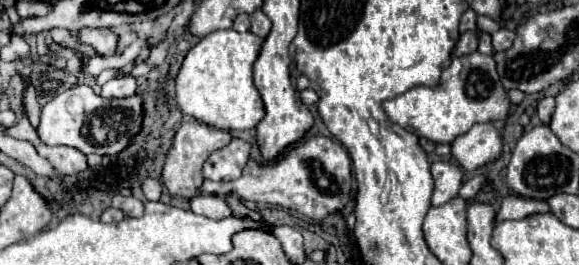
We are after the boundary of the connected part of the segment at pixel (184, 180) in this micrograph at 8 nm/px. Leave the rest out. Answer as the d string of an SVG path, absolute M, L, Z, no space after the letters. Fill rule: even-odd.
M187 121L187 123L181 123L181 127L177 129L175 137L173 137L173 143L167 151L167 157L165 157L165 165L163 165L163 173L161 173L161 181L163 185L169 189L169 193L173 197L193 197L197 195L197 189L199 185L203 183L203 175L201 175L201 167L205 163L205 159L219 147L227 145L231 141L231 135L227 131L221 131L221 129L215 129L215 127L209 127L205 123L199 123L199 121Z

